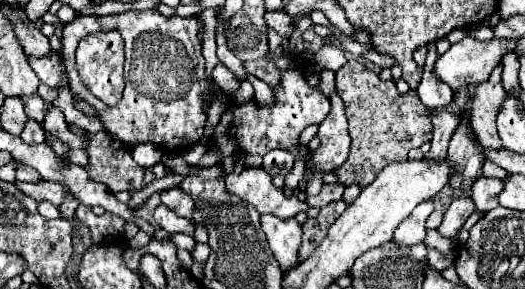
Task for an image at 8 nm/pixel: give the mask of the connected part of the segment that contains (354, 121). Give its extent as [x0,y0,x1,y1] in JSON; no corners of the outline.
[334,59,432,187]

